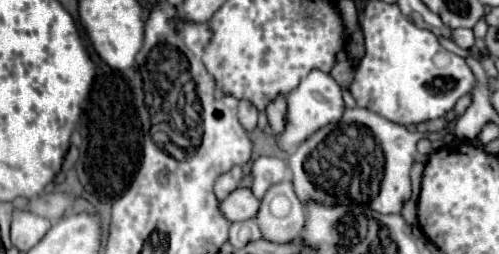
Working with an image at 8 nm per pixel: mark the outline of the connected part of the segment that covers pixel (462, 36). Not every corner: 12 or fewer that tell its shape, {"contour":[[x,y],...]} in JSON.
{"contour":[[455,29],[453,41],[463,49],[475,47],[473,29]]}

